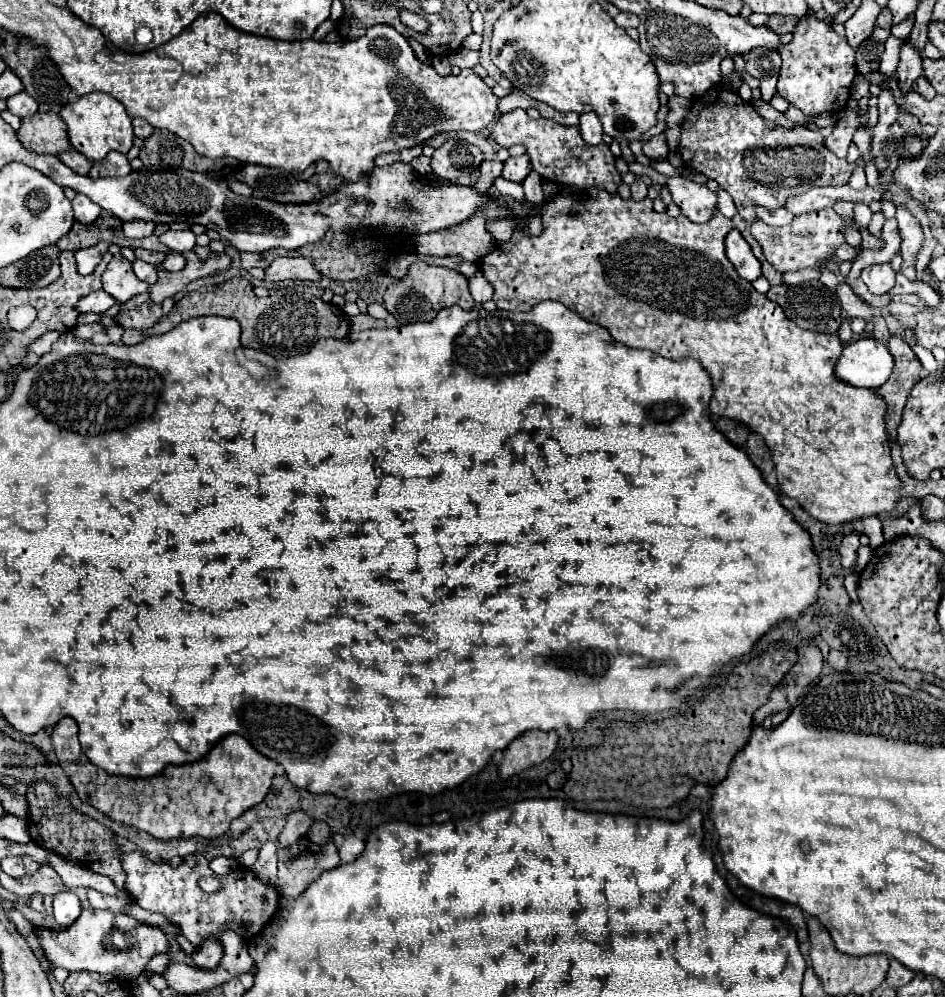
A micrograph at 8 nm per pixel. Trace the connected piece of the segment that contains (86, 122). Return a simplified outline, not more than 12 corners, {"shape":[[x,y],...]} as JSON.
{"shape":[[96,92],[64,104],[72,148],[92,162],[126,154],[126,108]]}

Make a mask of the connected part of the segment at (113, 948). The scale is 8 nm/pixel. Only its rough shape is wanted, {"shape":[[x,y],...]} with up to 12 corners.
{"shape":[[82,910],[64,930],[34,928],[44,958],[68,972],[134,980],[168,950],[160,928]]}

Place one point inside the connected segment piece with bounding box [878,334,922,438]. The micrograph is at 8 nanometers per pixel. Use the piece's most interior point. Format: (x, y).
(895, 390)

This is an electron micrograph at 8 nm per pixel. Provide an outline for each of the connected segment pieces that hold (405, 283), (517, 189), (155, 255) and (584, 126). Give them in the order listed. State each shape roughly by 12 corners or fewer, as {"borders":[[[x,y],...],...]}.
{"borders":[[[424,262],[388,286],[400,324],[430,322],[458,304],[472,310],[468,280]],[[495,179],[493,189],[515,200],[525,198],[520,183]],[[136,248],[136,258],[148,264],[162,264],[164,252]],[[596,112],[580,116],[586,144],[600,144],[604,130]]]}

